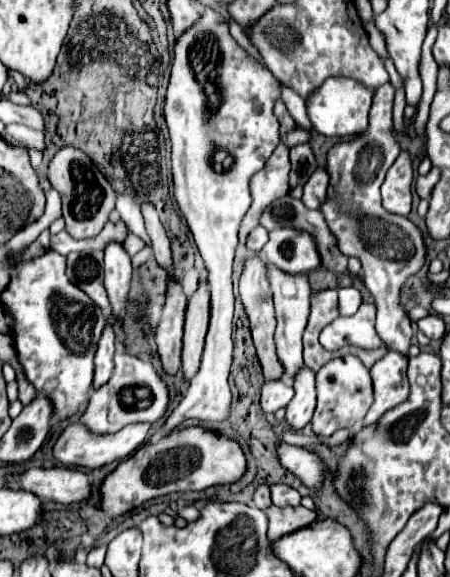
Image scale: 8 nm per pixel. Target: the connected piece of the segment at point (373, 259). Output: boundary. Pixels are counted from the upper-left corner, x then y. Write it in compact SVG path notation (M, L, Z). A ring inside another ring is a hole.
M392 84L378 88L372 108L368 130L352 142L340 142L328 152L328 172L340 172L338 186L330 190L322 214L330 230L338 238L338 246L346 256L356 256L362 262L364 284L374 296L376 304L376 332L390 350L408 354L414 330L400 304L402 284L414 276L426 262L424 234L404 216L394 216L382 208L380 186L388 168L400 154L400 146L392 136Z

